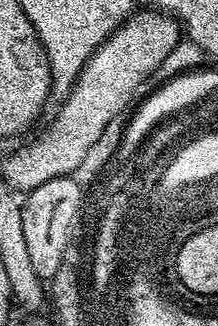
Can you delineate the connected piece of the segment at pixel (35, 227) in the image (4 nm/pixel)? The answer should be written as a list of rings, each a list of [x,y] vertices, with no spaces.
[[[66,175],[56,177],[40,184],[39,188],[29,191],[22,203],[21,215],[23,217],[24,240],[27,241],[28,256],[31,257],[32,268],[35,269],[38,278],[43,281],[51,281],[60,266],[60,262],[66,259],[67,250],[74,238],[76,230],[80,226],[82,218],[82,190],[75,181],[76,178]]]

